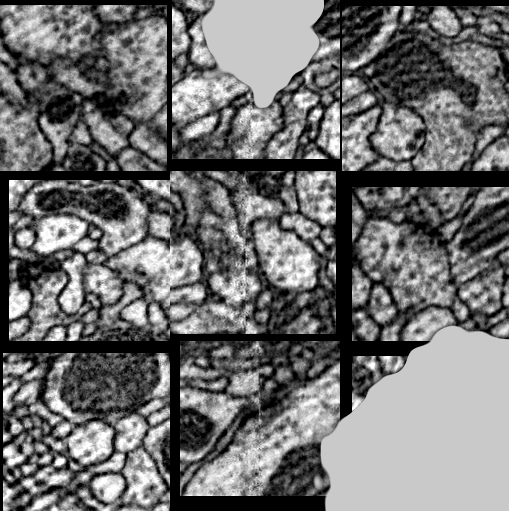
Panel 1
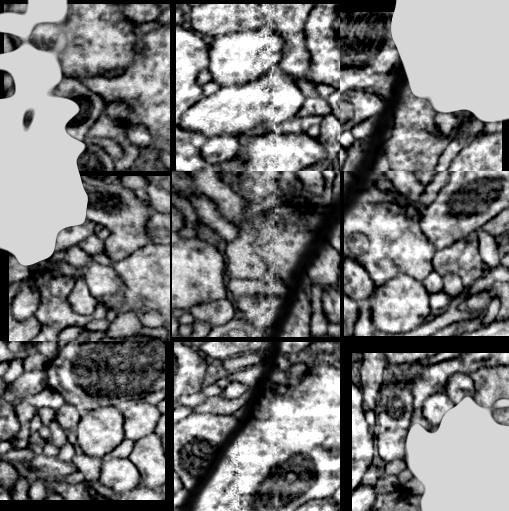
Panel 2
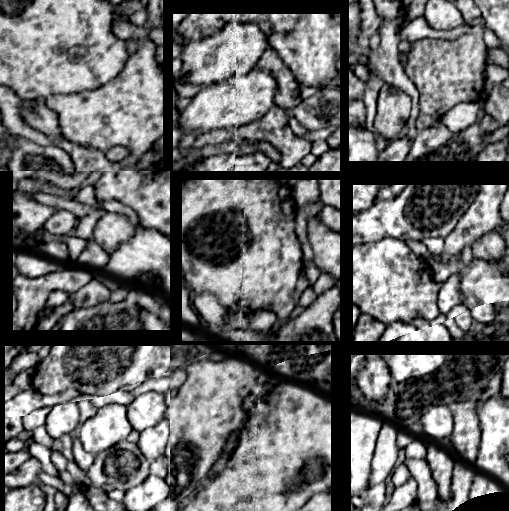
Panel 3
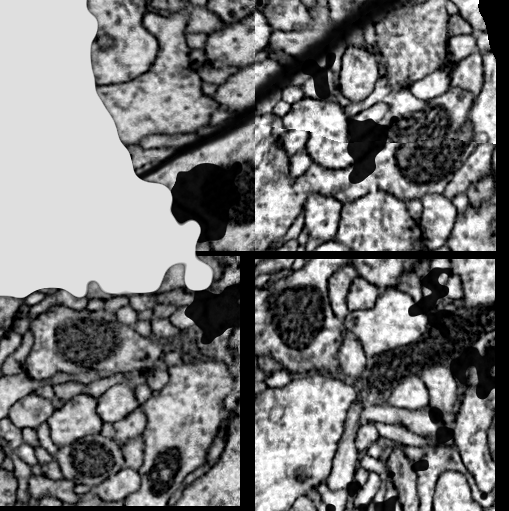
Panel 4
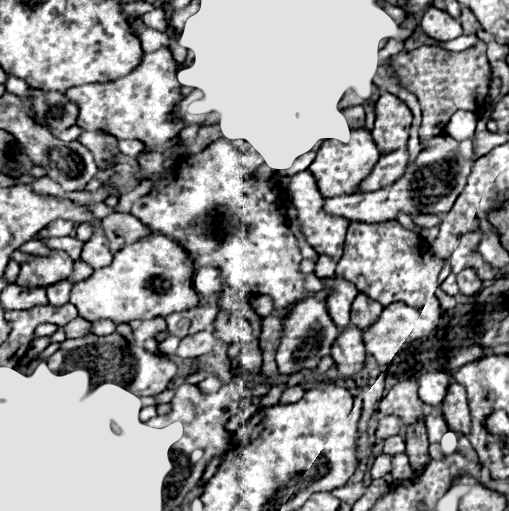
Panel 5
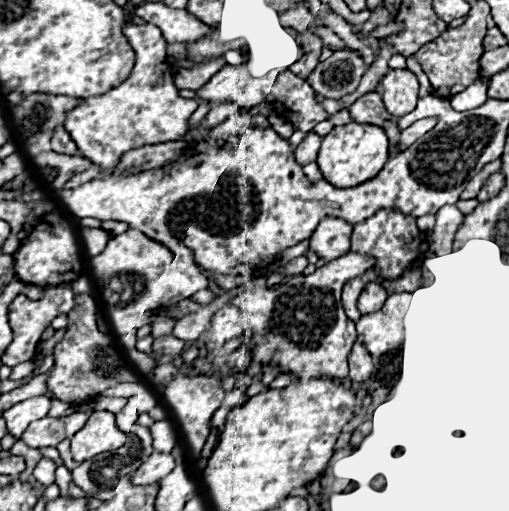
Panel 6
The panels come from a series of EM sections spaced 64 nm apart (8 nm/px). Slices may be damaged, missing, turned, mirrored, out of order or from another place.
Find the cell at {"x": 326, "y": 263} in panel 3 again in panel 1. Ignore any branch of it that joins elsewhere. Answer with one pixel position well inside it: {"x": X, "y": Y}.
{"x": 324, "y": 196}

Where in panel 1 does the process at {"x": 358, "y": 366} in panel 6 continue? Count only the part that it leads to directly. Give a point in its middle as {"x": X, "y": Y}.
{"x": 367, "y": 331}

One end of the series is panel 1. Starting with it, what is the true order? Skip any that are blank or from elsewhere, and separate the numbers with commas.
1, 2, 5, 3, 4, 6

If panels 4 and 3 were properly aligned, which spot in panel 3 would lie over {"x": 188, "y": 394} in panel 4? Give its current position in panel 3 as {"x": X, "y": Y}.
{"x": 203, "y": 395}

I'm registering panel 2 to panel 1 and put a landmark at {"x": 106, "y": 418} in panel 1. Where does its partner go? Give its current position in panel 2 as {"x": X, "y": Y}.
{"x": 116, "y": 405}

